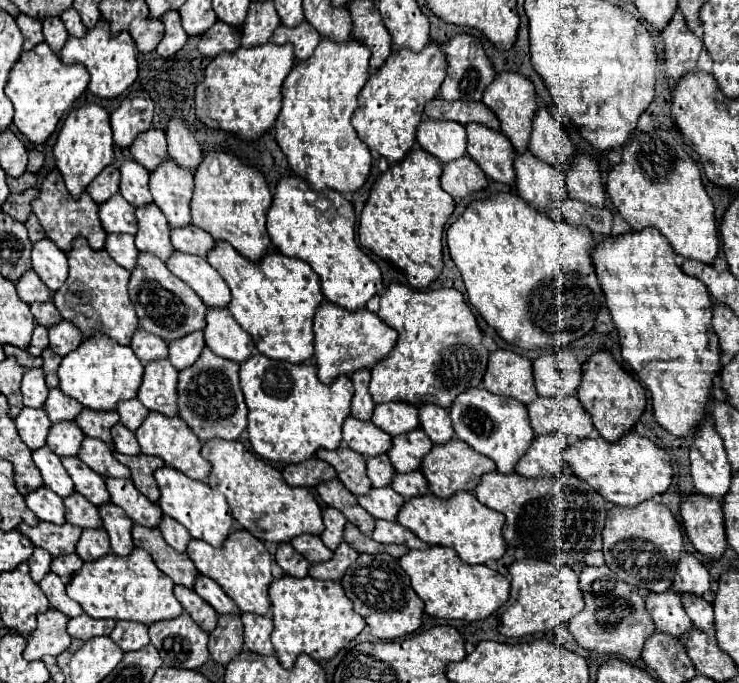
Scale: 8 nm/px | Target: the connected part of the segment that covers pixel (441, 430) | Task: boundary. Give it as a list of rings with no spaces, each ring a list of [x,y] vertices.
[[[425,405],[425,409],[419,409],[419,417],[421,417],[421,429],[433,441],[433,445],[443,445],[455,437],[451,417],[445,409]]]

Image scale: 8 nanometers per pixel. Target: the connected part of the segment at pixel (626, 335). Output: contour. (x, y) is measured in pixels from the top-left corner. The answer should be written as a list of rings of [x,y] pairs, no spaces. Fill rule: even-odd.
[[[643,229],[635,233],[625,233],[619,237],[605,237],[593,251],[593,261],[597,269],[599,283],[605,293],[605,303],[611,313],[611,319],[619,333],[621,355],[629,363],[629,367],[637,373],[637,377],[651,391],[653,415],[655,421],[673,437],[689,437],[693,435],[705,413],[707,403],[711,399],[713,383],[721,371],[721,349],[713,347],[709,341],[711,329],[711,307],[713,301],[701,285],[701,281],[687,277],[675,265],[675,251],[671,245],[657,233],[657,229]]]

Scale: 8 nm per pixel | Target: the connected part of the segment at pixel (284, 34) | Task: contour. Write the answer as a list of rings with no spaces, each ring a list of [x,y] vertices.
[[[303,21],[301,25],[289,29],[289,27],[283,27],[279,25],[271,37],[271,41],[275,45],[285,45],[285,43],[291,43],[293,45],[293,51],[295,51],[295,61],[305,61],[313,55],[315,47],[319,45],[321,37],[317,35],[317,31],[307,23]]]

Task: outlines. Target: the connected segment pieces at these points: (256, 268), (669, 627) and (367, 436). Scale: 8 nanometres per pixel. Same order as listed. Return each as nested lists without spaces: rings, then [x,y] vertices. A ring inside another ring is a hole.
[[[217,243],[207,261],[219,271],[227,287],[231,289],[229,311],[235,321],[253,337],[261,355],[287,361],[293,365],[305,363],[313,355],[313,317],[323,303],[319,277],[305,265],[305,261],[293,261],[281,257],[277,251],[267,253],[263,261],[245,261],[233,247]]]
[[[673,591],[657,593],[657,595],[651,593],[645,601],[647,601],[649,615],[659,633],[679,639],[681,635],[685,635],[687,631],[693,629],[693,623],[689,619],[689,615],[685,613],[685,609],[681,605],[681,597],[677,597],[677,593],[673,593]]]
[[[353,417],[345,419],[343,443],[365,457],[375,457],[391,449],[389,435],[381,433],[381,429],[377,429],[371,421],[357,421]]]

